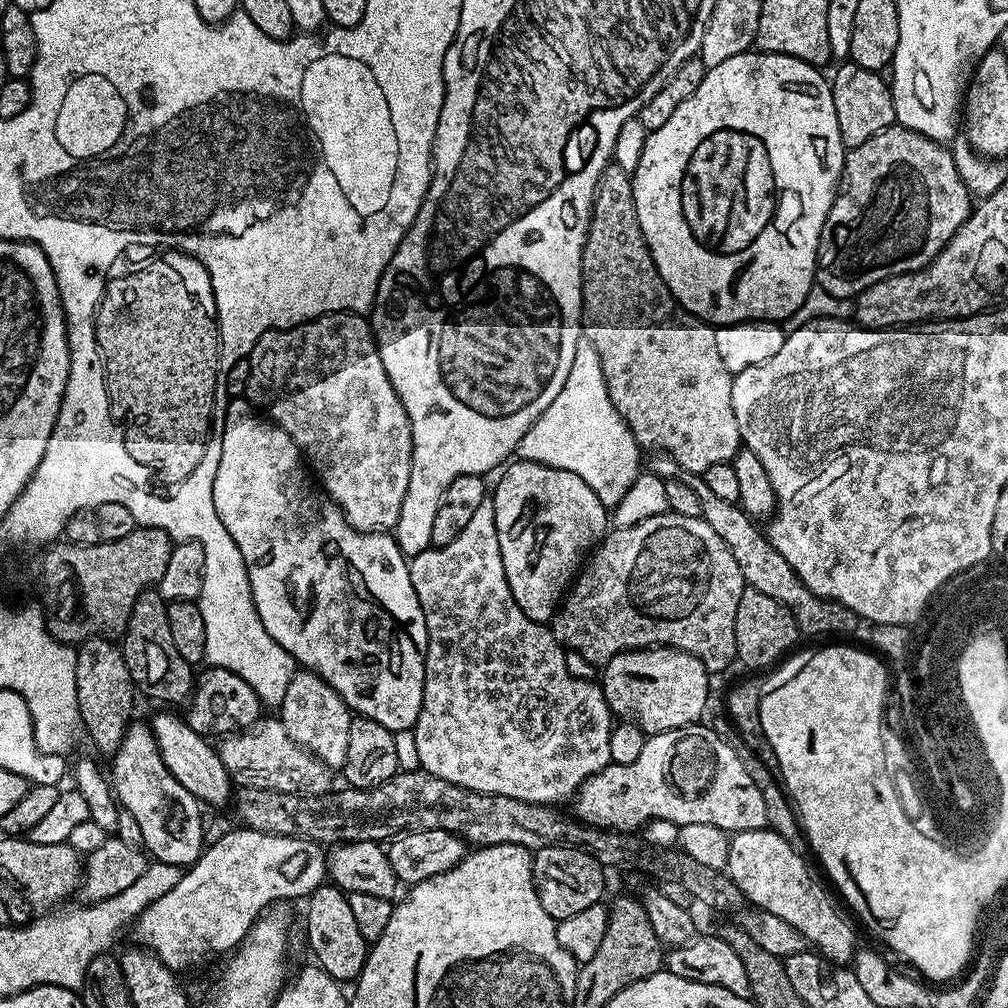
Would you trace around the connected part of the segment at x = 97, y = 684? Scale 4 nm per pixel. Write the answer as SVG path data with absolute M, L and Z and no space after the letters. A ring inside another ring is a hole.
M92 636L85 640L76 648L74 678L83 731L105 758L111 758L120 749L129 723L133 719L134 685L121 645L107 636Z

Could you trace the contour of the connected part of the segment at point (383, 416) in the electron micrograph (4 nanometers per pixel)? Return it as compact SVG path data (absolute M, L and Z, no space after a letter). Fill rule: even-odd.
M330 312L326 316L319 316L317 320L307 320L304 324L295 324L292 328L274 328L271 332L262 334L262 338L258 338L258 342L252 345L252 351L247 359L250 362L250 378L246 389L248 403L263 413L272 423L282 430L286 430L286 434L290 434L293 442L300 447L301 457L314 473L318 484L318 479L320 479L319 487L322 489L323 495L338 505L349 526L357 528L359 532L383 532L395 529L398 514L402 514L402 498L406 498L406 486L410 486L412 423L386 374L386 366L382 366L376 337L372 335L371 323L363 315L355 312Z

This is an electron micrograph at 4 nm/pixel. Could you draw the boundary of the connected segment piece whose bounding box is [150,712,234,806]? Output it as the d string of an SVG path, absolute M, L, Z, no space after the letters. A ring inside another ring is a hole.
M160 712L153 720L150 720L150 727L156 739L162 762L166 762L170 774L174 778L178 778L178 782L182 786L186 786L186 790L190 790L194 799L199 800L204 806L224 804L227 800L229 803L233 799L233 777L226 770L219 751L213 745L211 748L208 745L211 743L205 737L198 735L188 724L187 719L180 717L179 720L178 717L171 716L168 712Z

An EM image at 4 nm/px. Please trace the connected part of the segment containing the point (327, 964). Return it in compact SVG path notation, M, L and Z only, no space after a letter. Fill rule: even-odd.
M325 882L312 891L306 904L308 909L304 912L304 920L308 923L308 948L316 955L315 963L337 982L355 981L366 962L370 944L358 931L347 895L335 884Z

